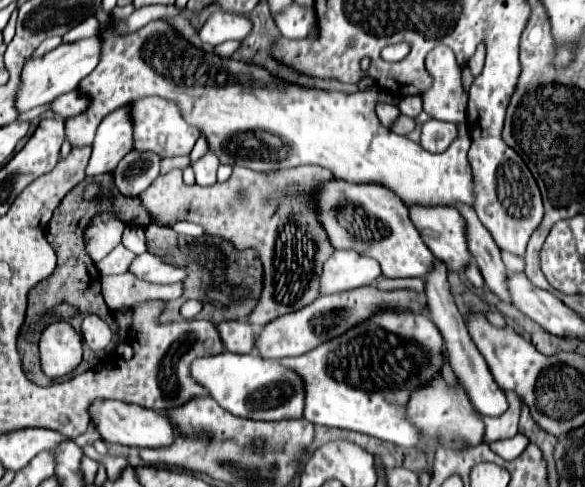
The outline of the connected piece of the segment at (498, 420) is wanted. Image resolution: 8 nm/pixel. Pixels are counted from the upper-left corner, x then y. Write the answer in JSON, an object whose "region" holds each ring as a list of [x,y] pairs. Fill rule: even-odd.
{"region":[[[508,393],[508,411],[500,417],[484,417],[482,415],[482,421],[484,421],[484,437],[482,437],[482,443],[490,445],[494,441],[500,441],[500,439],[508,439],[508,437],[514,437],[518,433],[518,417],[520,417],[520,397],[516,397],[516,393]]]}

